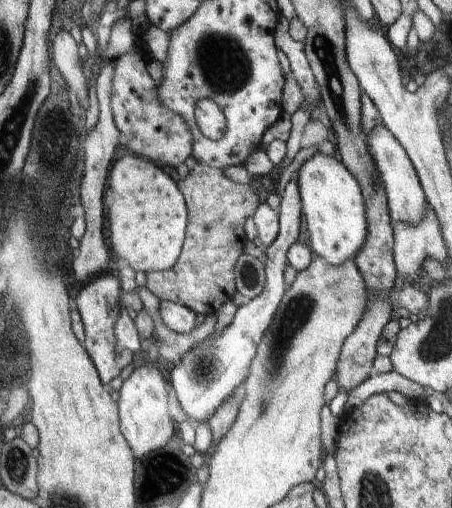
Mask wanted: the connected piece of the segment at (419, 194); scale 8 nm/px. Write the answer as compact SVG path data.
M382 124L374 128L368 135L368 152L378 168L380 180L386 190L387 206L392 224L404 222L404 224L418 224L424 218L424 212L428 208L426 197L420 184L418 175L412 162L408 158L404 148L392 136L392 133Z

